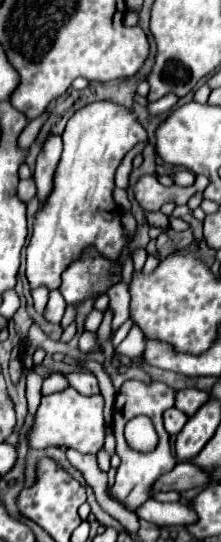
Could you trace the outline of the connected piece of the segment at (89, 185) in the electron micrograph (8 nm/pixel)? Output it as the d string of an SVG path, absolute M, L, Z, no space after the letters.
M93 102L77 110L63 132L63 154L55 172L53 180L53 192L49 200L37 210L35 224L33 224L33 236L27 246L27 280L31 284L31 290L37 286L47 286L49 290L59 288L61 284L61 272L81 256L81 252L87 246L95 246L103 256L111 260L119 260L123 246L127 244L123 226L121 226L121 210L115 204L111 192L113 192L113 176L117 166L121 164L123 156L141 140L147 140L147 132L143 126L135 120L135 114L113 104L113 102Z

